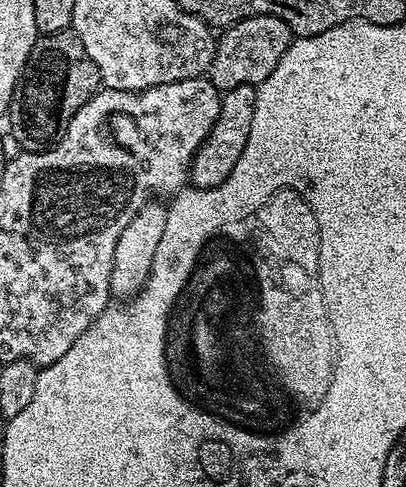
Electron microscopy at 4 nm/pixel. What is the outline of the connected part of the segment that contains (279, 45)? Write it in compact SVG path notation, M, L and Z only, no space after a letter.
M251 16L245 20L238 21L231 28L225 28L219 33L212 65L208 67L206 76L211 80L212 85L222 94L236 86L257 85L282 62L282 54L291 46L294 33L282 18L273 16Z

